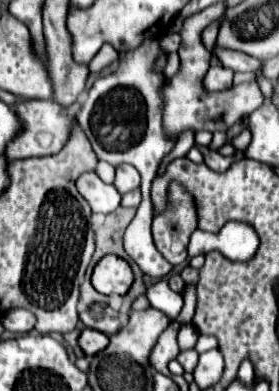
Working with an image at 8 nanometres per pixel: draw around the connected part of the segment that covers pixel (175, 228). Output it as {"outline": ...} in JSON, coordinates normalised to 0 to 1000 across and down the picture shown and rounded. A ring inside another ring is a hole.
{"outline":[[[613,465],[599,481],[599,532],[548,552],[556,634],[613,680],[670,675],[670,624],[699,583],[706,542],[692,501],[642,465]]]}

